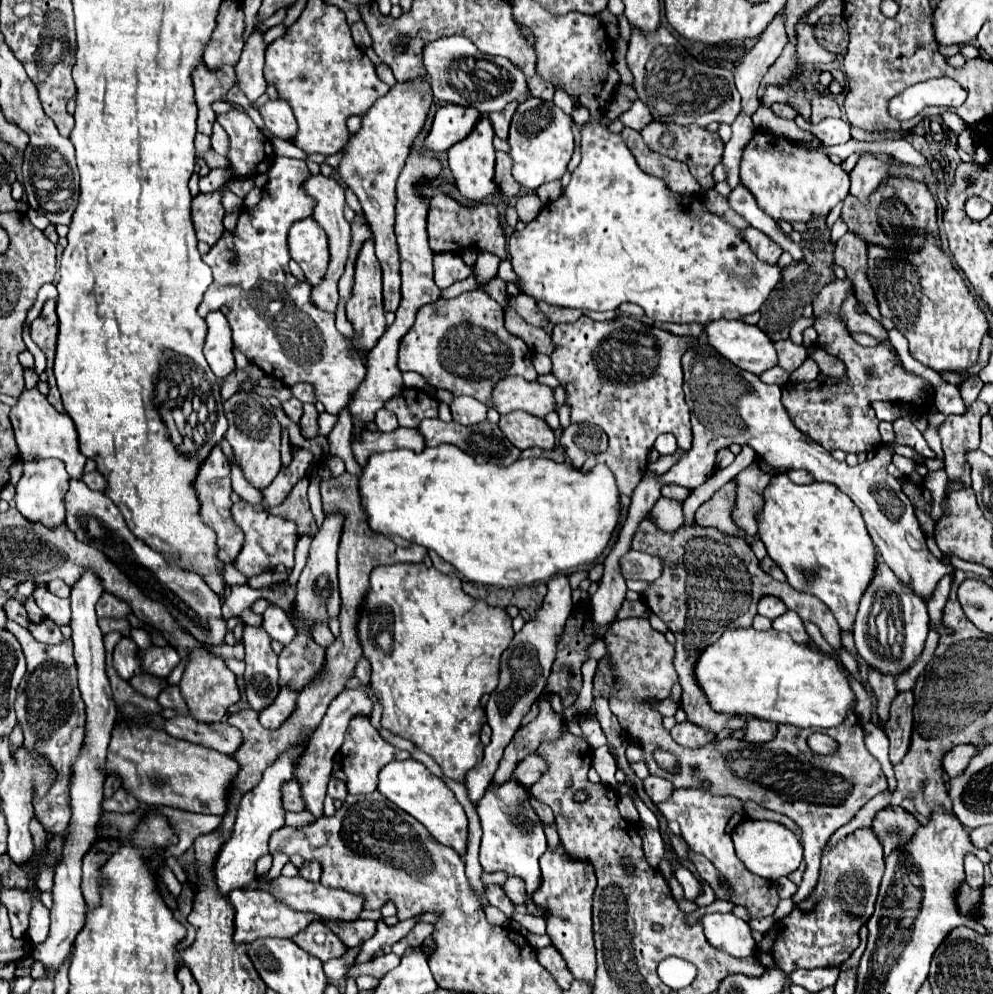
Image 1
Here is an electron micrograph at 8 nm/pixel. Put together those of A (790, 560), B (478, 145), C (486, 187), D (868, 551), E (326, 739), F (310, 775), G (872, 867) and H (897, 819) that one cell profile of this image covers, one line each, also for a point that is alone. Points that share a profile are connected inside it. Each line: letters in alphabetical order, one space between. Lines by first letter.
A D
B C
E F
G
H

